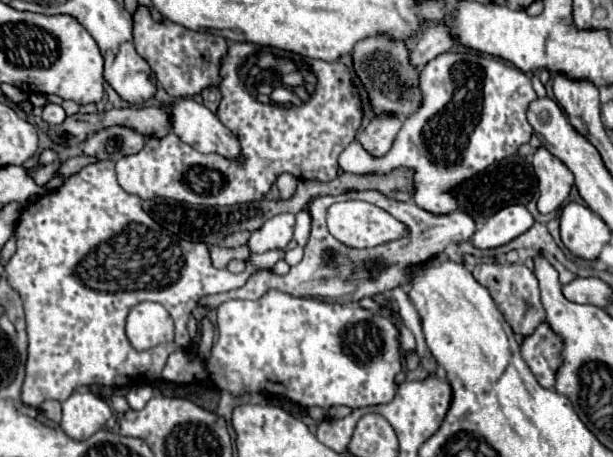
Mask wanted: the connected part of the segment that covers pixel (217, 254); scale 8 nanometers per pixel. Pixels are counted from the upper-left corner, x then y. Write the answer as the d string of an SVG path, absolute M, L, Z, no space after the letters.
M210 247L210 255L212 255L212 265L216 269L226 269L226 265L236 259L236 257L244 257L248 259L250 251L248 247L238 247L238 249L228 249L228 247Z

